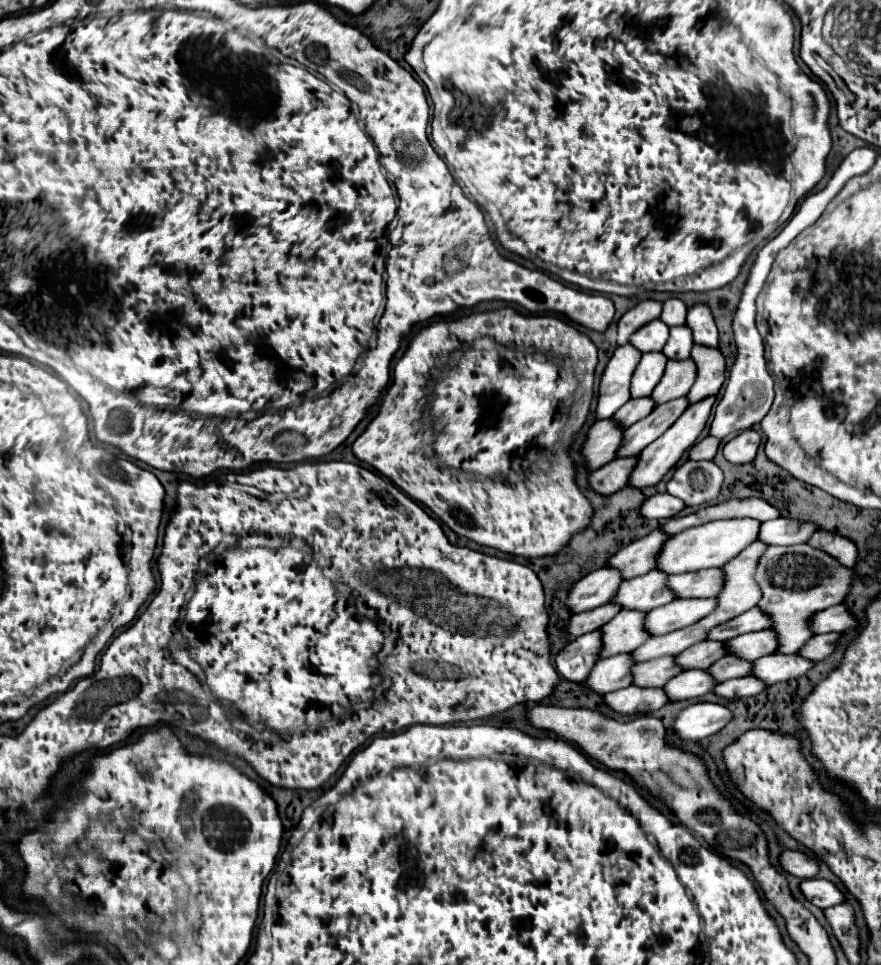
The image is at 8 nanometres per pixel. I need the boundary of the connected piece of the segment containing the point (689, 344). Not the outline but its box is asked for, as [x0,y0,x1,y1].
[663,328,693,360]

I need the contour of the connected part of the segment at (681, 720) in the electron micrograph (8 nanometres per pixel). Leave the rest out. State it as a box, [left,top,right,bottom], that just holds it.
[671,702,731,742]

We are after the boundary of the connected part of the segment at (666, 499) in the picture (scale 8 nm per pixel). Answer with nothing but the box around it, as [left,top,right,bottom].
[639,492,685,518]

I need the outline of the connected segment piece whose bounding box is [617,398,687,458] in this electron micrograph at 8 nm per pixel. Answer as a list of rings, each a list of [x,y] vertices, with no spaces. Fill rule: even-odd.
[[[687,398],[671,400],[669,404],[657,406],[649,416],[635,422],[633,426],[625,428],[621,446],[617,450],[617,458],[623,456],[637,456],[645,446],[649,446],[653,440],[657,440],[687,408]]]

